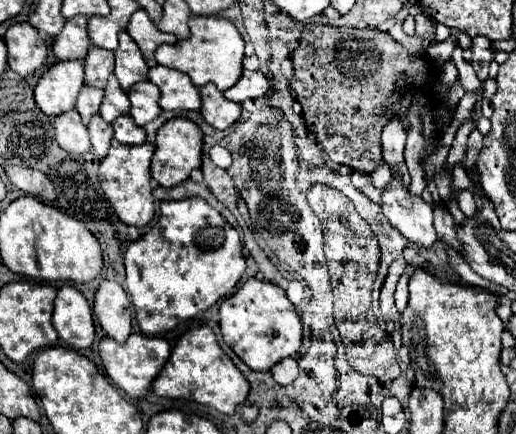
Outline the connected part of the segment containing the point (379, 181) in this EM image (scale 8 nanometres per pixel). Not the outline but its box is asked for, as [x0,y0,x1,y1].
[371,162,391,189]

